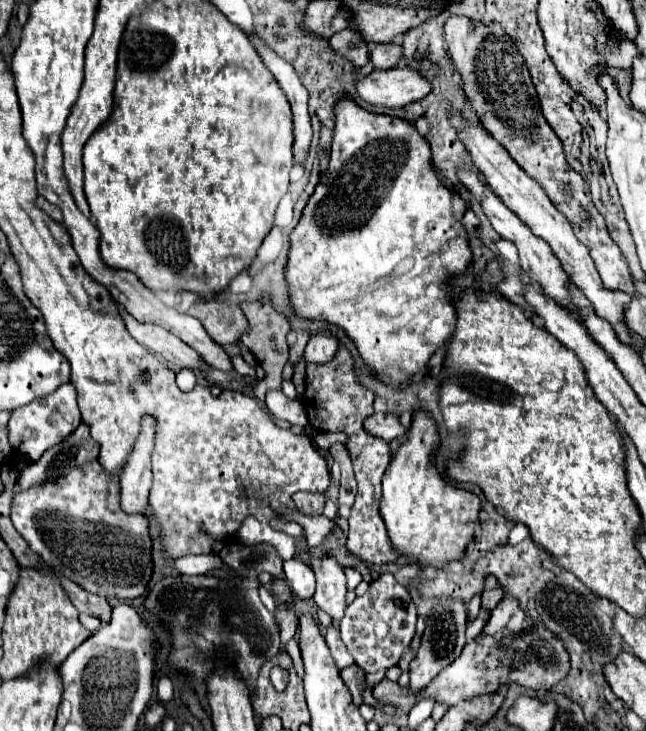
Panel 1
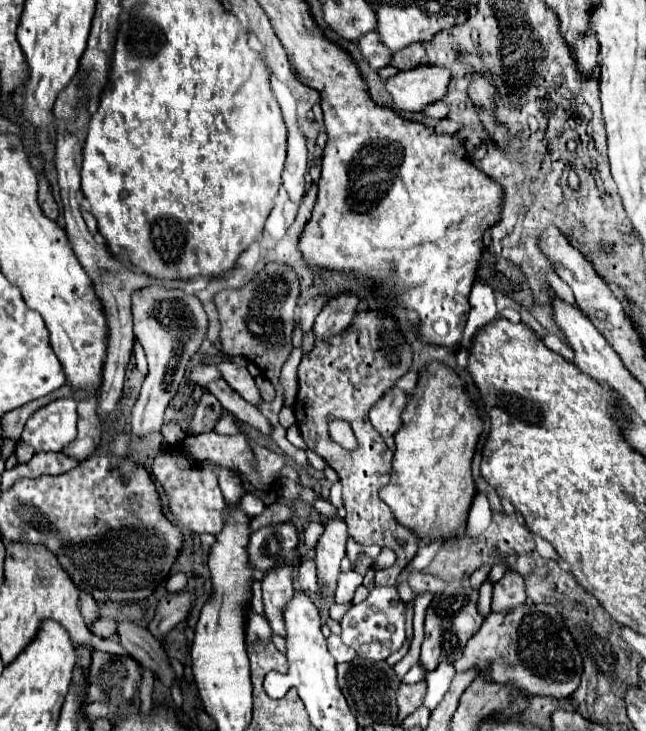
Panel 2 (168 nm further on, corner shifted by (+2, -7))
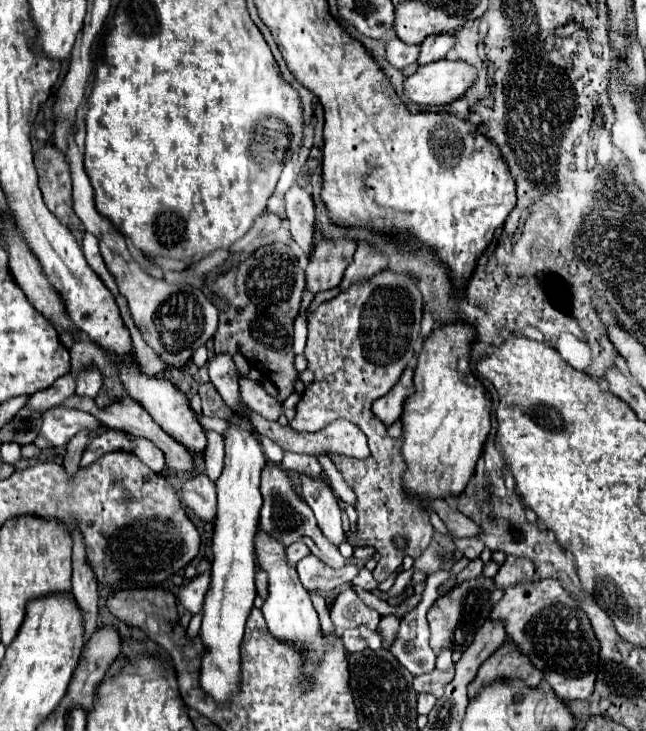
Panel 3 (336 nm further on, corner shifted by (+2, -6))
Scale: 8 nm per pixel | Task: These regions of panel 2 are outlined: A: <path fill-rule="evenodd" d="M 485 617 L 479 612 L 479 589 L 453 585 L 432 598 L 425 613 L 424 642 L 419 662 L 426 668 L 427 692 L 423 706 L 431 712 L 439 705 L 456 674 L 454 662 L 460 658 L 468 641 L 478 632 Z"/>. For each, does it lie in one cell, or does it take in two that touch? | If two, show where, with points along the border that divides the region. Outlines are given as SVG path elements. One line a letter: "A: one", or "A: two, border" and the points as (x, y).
A: two, border (453, 664), (444, 660), (427, 672)

